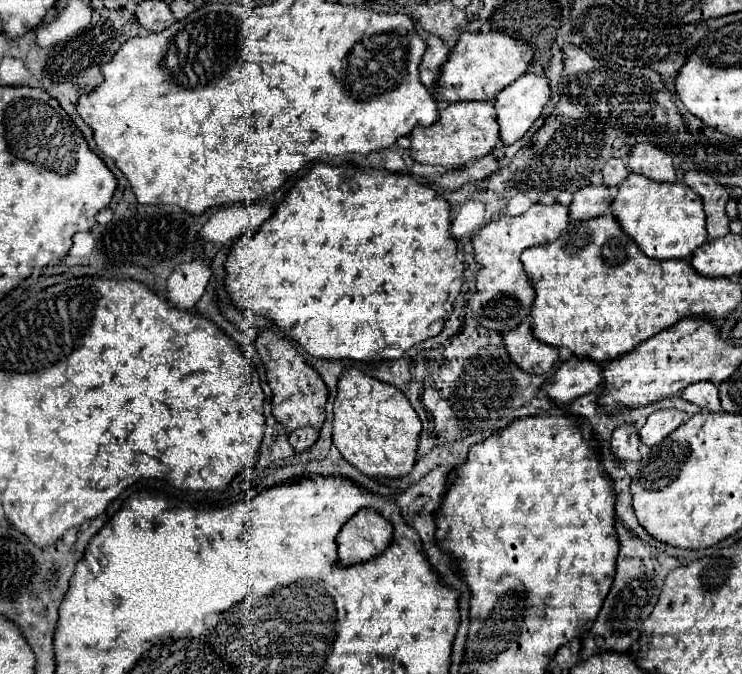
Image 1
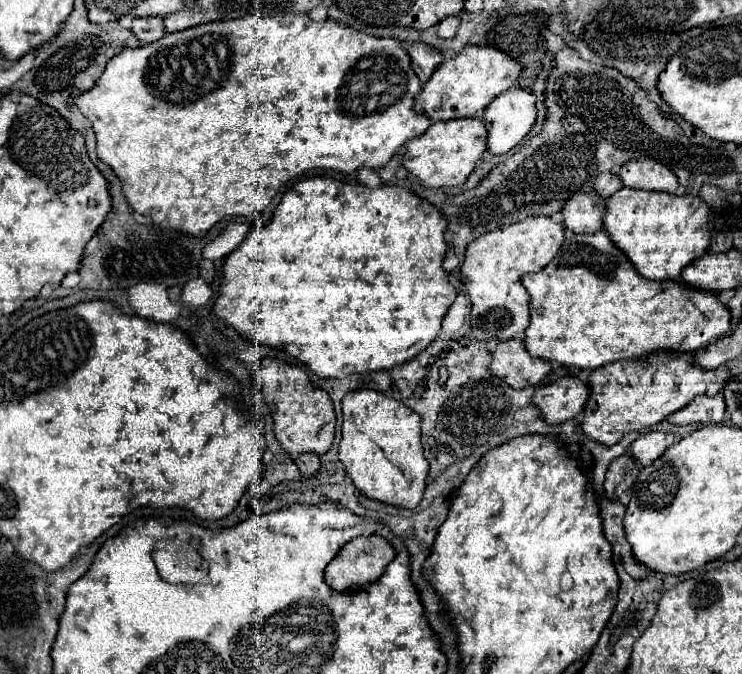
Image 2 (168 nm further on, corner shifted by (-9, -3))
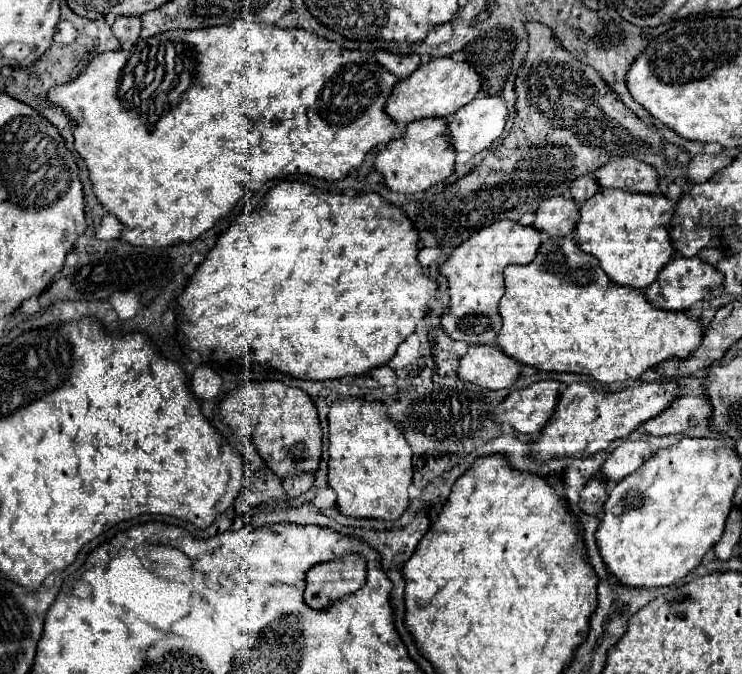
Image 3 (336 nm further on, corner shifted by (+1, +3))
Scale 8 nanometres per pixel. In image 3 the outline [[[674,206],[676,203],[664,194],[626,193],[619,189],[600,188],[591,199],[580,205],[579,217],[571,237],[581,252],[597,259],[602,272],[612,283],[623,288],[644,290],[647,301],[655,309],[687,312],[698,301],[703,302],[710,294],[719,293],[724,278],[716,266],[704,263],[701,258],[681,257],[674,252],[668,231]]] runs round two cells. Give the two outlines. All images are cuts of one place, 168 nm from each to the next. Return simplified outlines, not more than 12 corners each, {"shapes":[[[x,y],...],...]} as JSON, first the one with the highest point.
{"shapes":[[[600,188],[572,233],[609,280],[645,290],[676,203]],[[674,256],[644,290],[655,309],[687,312],[719,293],[723,276]]]}

